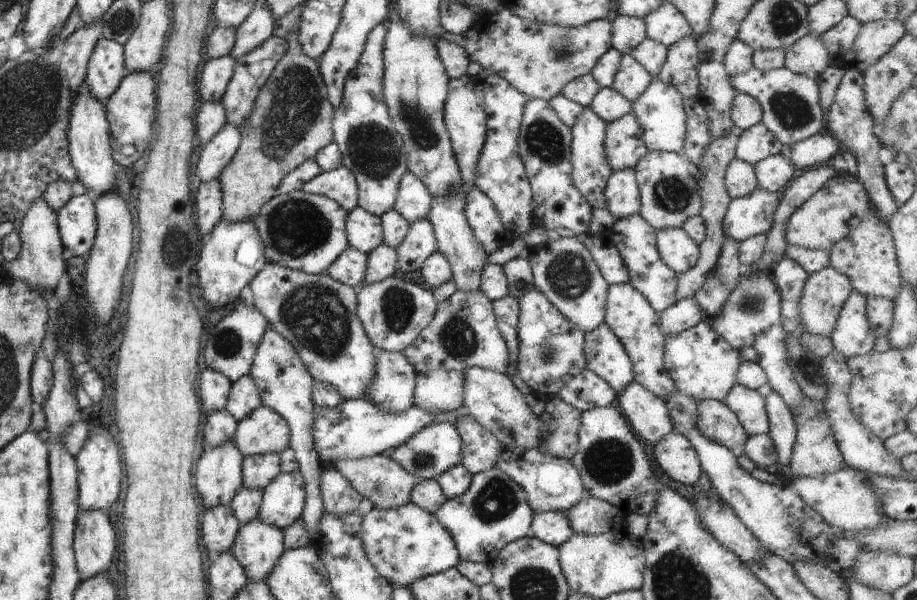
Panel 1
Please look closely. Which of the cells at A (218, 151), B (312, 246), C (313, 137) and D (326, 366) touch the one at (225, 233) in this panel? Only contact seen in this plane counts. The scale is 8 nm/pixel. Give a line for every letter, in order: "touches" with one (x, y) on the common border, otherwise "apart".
A: apart
B: touches (259, 239)
C: touches (238, 220)
D: touches (256, 273)

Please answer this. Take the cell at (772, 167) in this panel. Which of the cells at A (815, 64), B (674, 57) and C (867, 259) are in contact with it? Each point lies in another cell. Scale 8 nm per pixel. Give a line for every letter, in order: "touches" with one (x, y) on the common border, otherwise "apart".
A: apart
B: apart
C: apart

